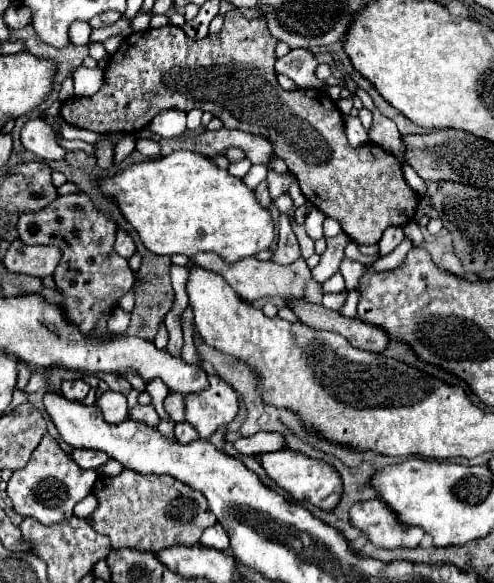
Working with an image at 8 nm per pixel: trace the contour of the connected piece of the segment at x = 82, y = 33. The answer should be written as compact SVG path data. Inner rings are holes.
M74 22L70 34L72 34L72 44L88 44L92 26L88 22Z

